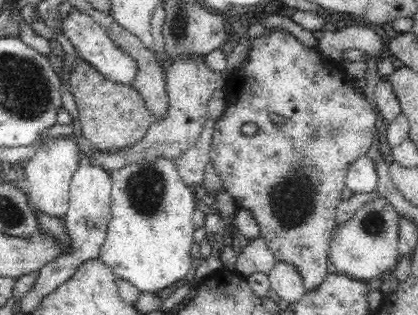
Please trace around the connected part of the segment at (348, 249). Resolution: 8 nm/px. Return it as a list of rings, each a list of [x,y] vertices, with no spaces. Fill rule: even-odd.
[[[380,196],[363,204],[346,222],[334,224],[328,242],[328,259],[336,266],[338,274],[366,282],[388,269],[394,269],[401,258],[398,248],[398,216],[390,202]]]

